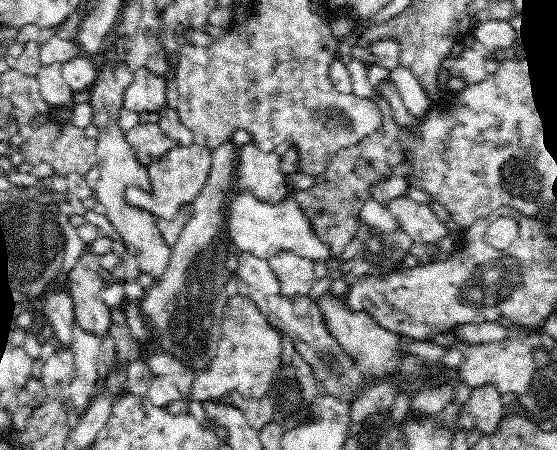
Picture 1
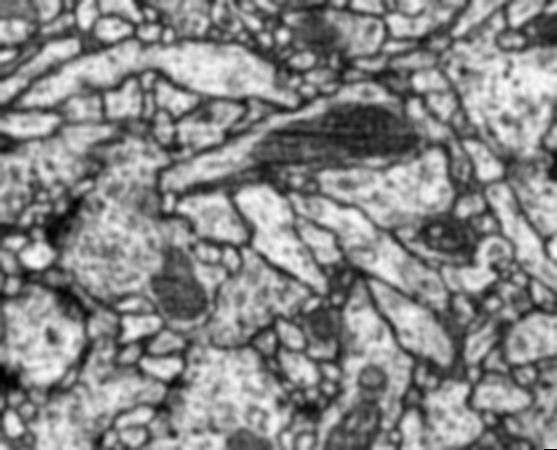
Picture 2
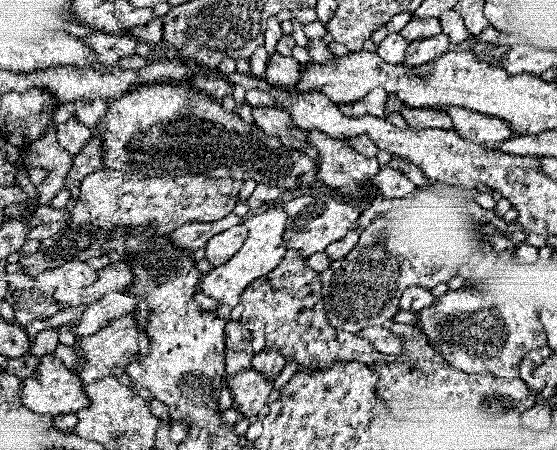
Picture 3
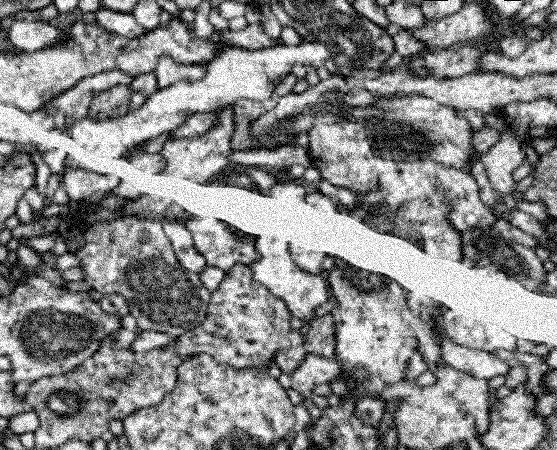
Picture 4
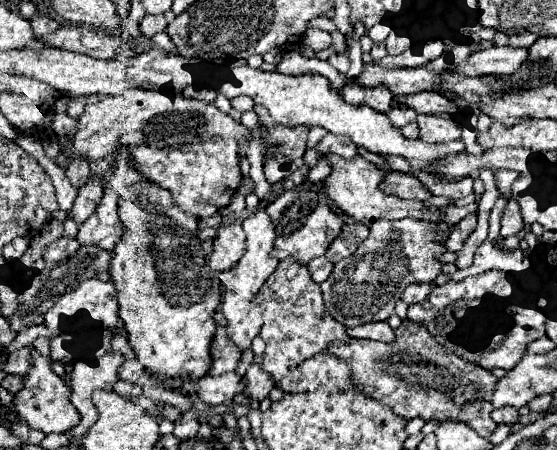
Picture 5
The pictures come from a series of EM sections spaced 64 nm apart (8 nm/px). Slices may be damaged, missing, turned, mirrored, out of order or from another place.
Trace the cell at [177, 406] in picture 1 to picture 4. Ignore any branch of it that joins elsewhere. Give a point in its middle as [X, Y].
[482, 140]

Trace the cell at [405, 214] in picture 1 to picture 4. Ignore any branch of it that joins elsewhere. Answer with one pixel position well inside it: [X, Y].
[313, 370]

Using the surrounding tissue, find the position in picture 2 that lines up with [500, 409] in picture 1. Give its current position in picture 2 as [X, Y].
[498, 409]

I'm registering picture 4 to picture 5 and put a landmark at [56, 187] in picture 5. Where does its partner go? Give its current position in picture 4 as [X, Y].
[520, 183]

